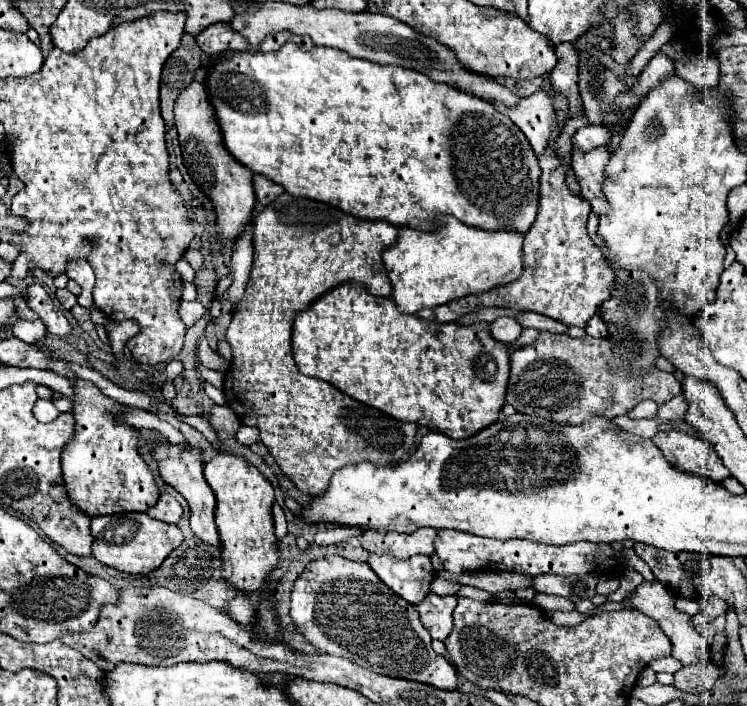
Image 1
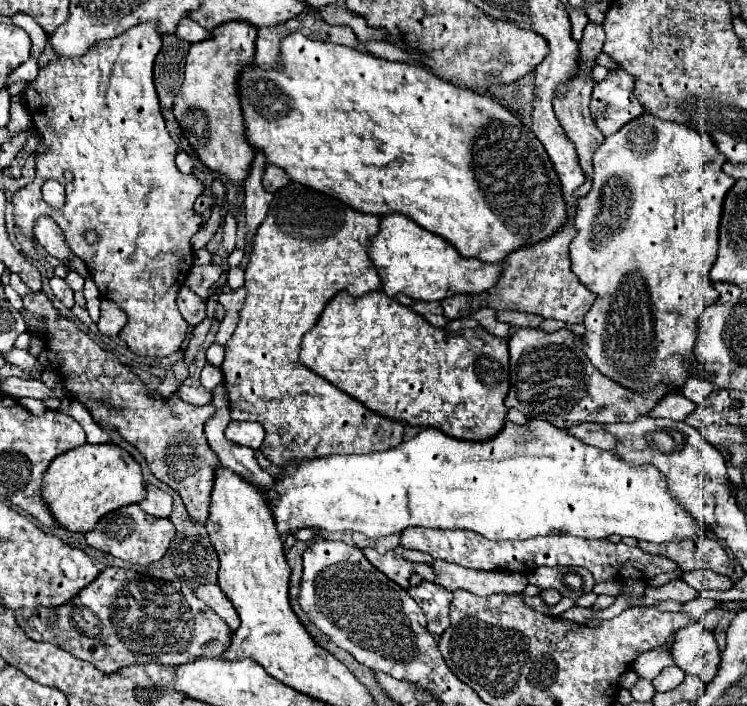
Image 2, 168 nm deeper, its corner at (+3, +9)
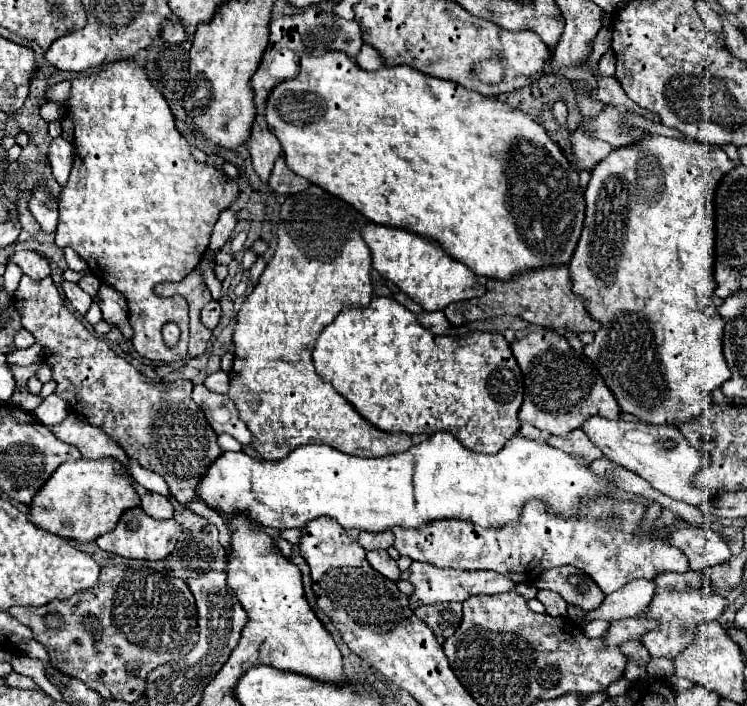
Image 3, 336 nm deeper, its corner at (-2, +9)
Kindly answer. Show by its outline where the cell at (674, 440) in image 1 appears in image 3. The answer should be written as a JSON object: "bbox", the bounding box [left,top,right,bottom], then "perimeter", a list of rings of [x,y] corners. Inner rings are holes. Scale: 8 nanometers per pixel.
{"bbox":[582,416,700,506],"perimeter":[[[590,416],[582,430],[588,438],[604,452],[606,458],[624,466],[626,470],[636,472],[644,480],[650,482],[658,492],[698,506],[700,494],[690,492],[692,478],[700,470],[700,452],[688,446],[686,438],[676,426],[648,426],[644,422],[624,422],[624,420],[606,420],[602,416]]]}

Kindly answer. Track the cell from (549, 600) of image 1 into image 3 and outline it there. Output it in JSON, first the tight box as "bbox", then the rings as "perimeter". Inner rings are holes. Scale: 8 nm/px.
{"bbox":[536,590,568,618],"perimeter":[[[540,590],[536,598],[544,604],[544,608],[546,608],[546,612],[548,612],[550,616],[554,616],[554,618],[558,618],[558,616],[564,618],[564,616],[568,616],[568,604],[564,602],[564,598],[562,598],[558,592]]]}

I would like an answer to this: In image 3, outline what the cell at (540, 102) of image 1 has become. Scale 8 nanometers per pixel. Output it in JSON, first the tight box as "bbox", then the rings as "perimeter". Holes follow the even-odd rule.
{"bbox":[354,44,384,70],"perimeter":[[[362,44],[362,50],[354,58],[354,62],[360,64],[360,68],[364,70],[376,70],[378,66],[384,66],[384,60],[378,56],[378,52],[370,44]]]}

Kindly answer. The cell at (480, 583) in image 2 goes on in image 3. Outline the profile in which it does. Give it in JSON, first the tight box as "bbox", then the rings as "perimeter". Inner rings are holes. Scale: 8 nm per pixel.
{"bbox":[410,562,516,610],"perimeter":[[[412,562],[410,566],[410,584],[414,586],[414,592],[410,594],[410,606],[416,610],[424,604],[436,604],[436,602],[464,602],[474,594],[500,594],[514,590],[516,584],[508,582],[508,578],[502,578],[502,574],[496,572],[464,572],[464,570],[440,570],[436,566],[428,566],[422,562]]]}

